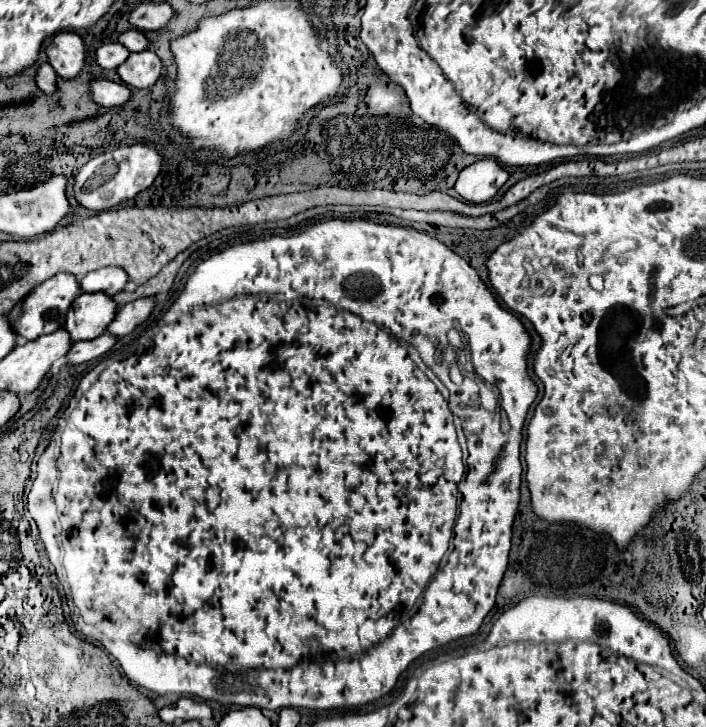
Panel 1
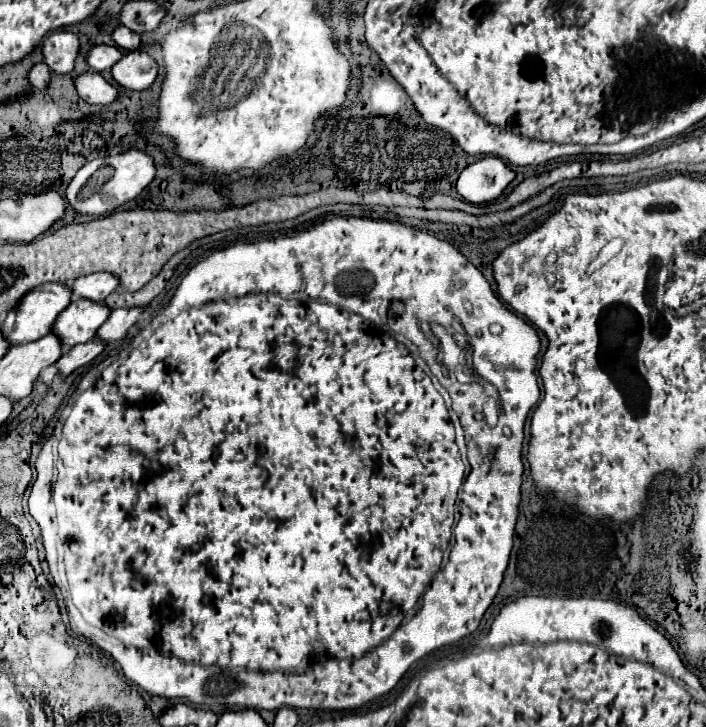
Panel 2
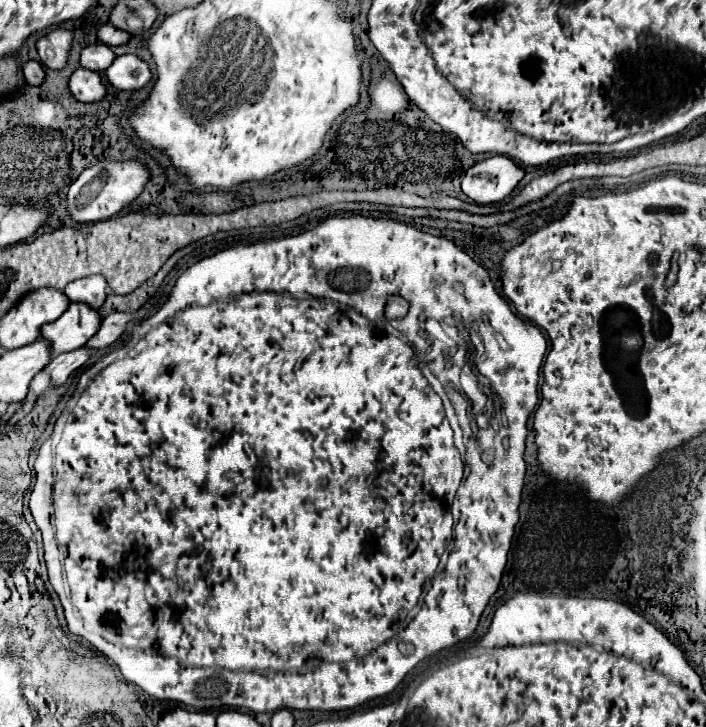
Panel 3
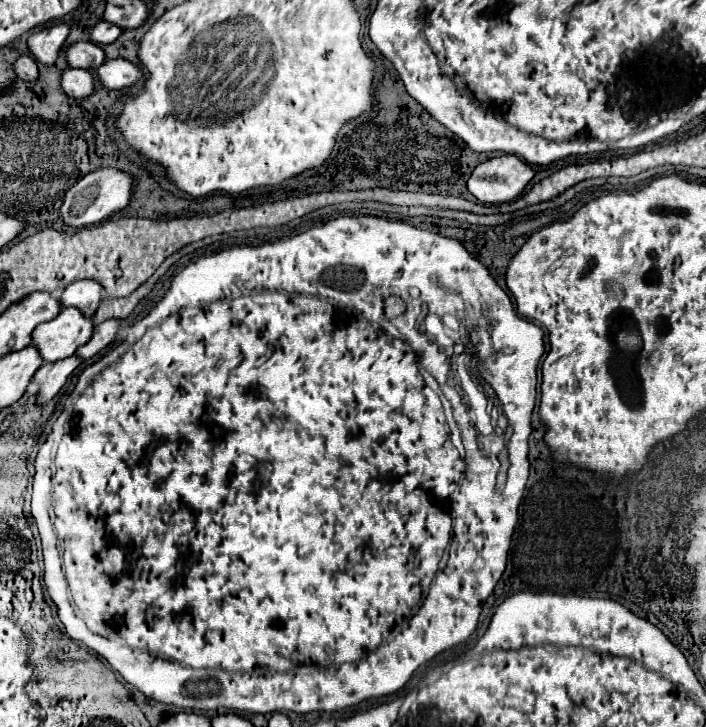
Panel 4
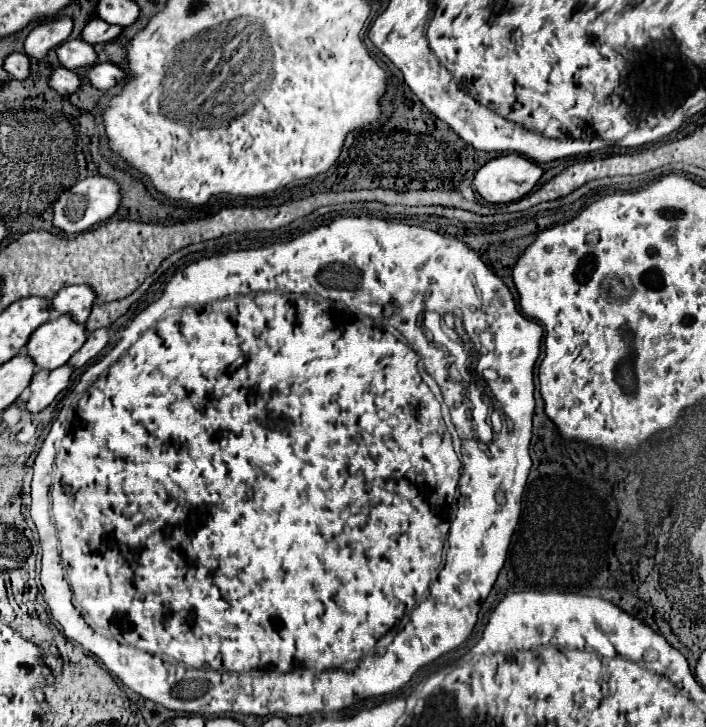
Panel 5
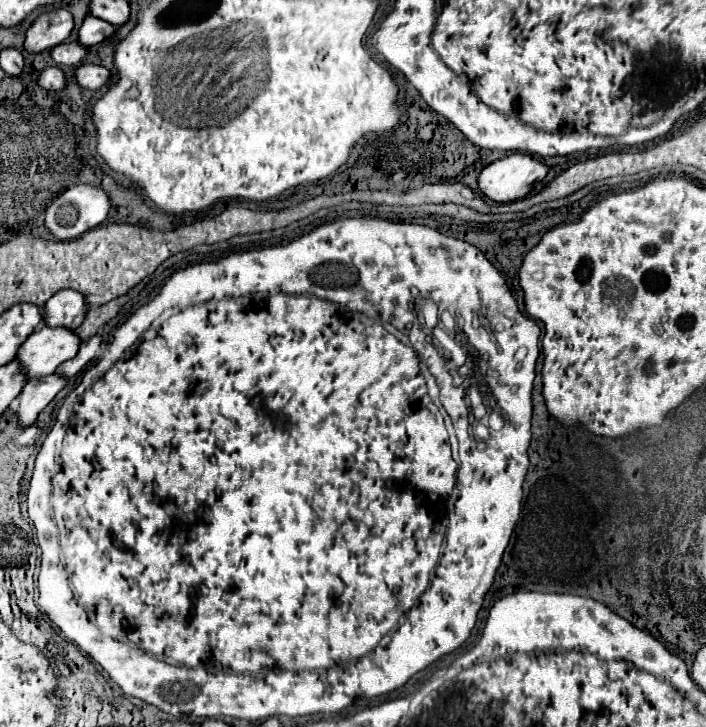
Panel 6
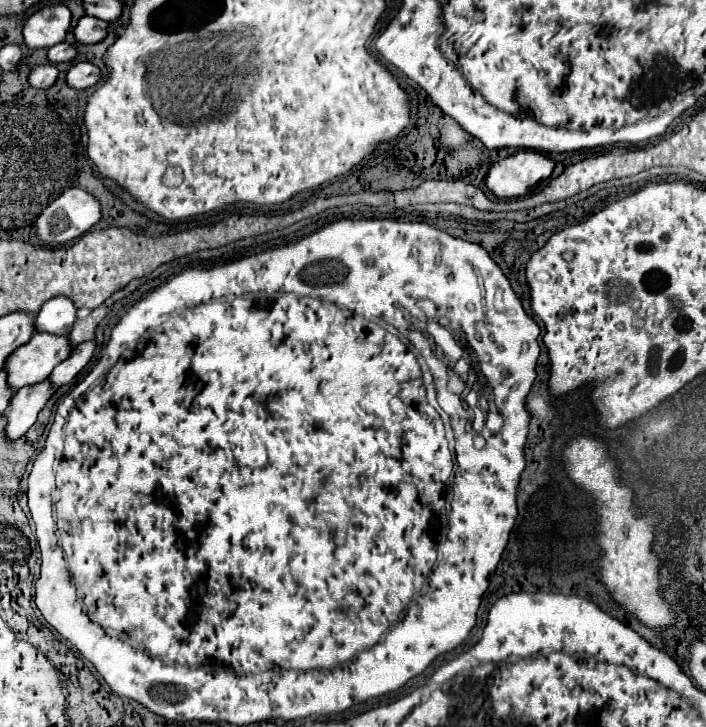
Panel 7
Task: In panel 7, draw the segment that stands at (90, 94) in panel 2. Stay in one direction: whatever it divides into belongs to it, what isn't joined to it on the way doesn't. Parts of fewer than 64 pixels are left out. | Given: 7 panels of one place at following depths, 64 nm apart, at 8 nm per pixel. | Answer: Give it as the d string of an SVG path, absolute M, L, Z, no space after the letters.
M46 64L46 66L36 66L32 72L30 72L30 78L28 82L34 86L34 88L52 88L58 80L58 68L54 64Z

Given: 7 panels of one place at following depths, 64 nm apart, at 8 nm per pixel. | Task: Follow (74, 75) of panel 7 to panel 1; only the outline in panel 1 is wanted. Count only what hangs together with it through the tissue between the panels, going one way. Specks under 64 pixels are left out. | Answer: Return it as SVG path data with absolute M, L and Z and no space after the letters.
M150 50L136 52L118 66L118 74L132 88L150 88L162 74L162 60Z

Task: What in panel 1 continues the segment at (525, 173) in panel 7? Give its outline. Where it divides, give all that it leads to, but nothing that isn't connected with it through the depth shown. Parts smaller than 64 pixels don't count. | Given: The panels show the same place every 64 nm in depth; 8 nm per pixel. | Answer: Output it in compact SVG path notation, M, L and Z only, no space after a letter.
M484 158L484 160L470 164L468 168L460 172L454 190L466 202L482 204L494 198L506 180L508 180L508 172L496 160Z

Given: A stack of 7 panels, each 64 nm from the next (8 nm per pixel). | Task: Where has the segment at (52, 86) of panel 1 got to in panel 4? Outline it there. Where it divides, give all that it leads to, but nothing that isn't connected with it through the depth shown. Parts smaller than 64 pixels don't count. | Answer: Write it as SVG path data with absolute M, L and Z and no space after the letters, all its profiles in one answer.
M28 56L18 58L16 64L14 64L14 70L16 70L18 78L22 78L26 82L38 80L38 66L36 66L36 60L34 58L28 58Z

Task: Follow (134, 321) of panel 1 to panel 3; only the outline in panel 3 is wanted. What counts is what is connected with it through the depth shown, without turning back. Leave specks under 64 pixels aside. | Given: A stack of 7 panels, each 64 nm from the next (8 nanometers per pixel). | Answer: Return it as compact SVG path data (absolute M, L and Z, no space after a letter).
M114 312L112 316L106 316L100 324L100 330L88 340L88 346L94 350L110 346L112 342L116 342L120 338L120 334L124 332L130 318L132 318L132 314L126 314L126 312Z

